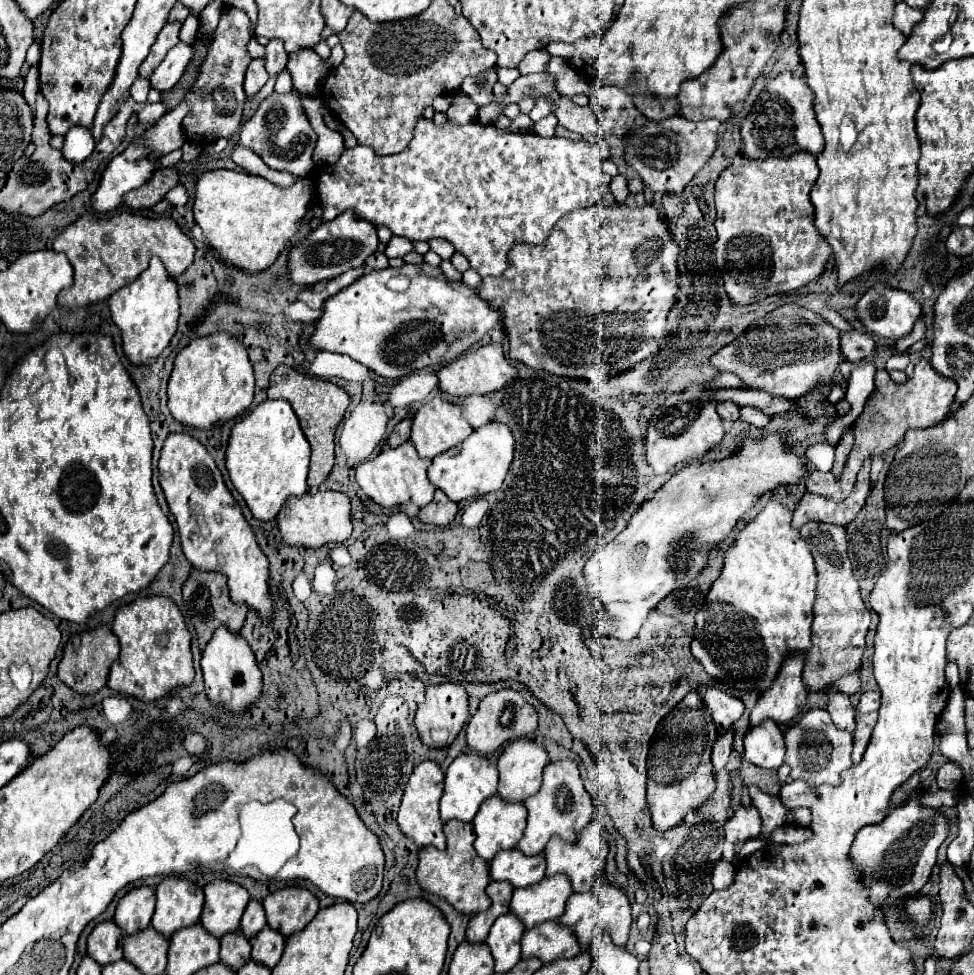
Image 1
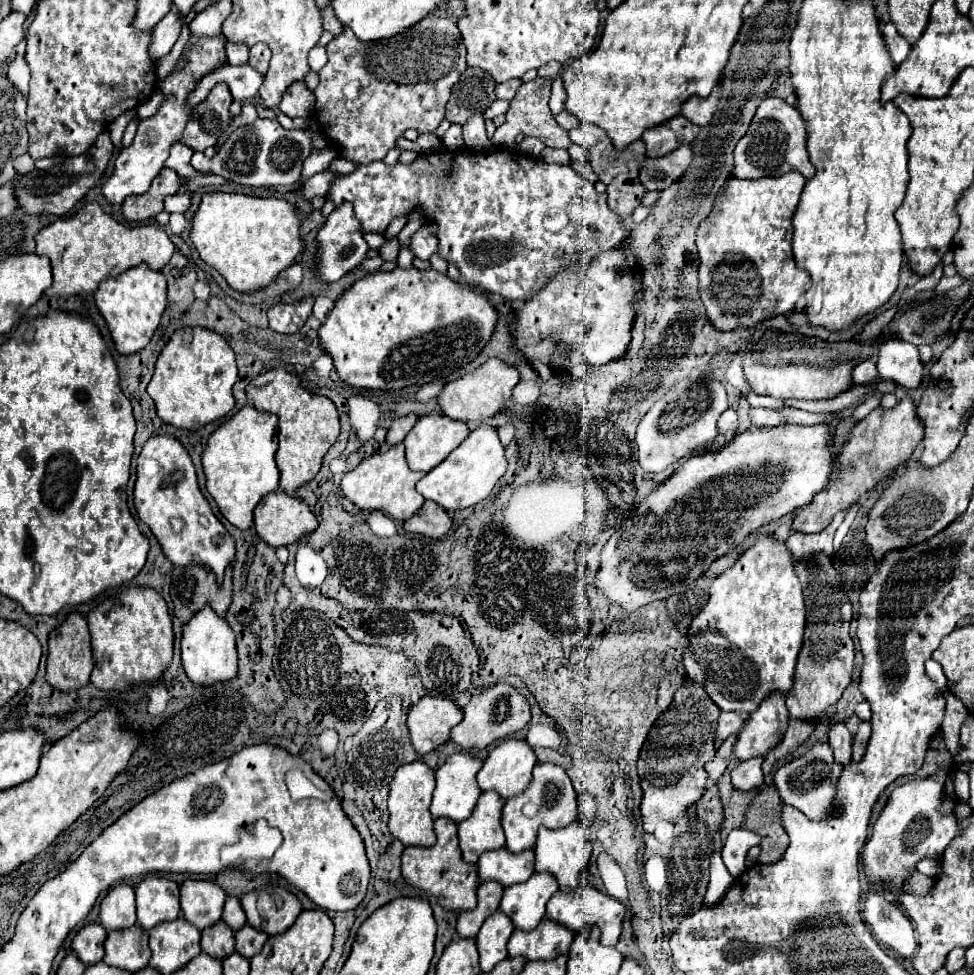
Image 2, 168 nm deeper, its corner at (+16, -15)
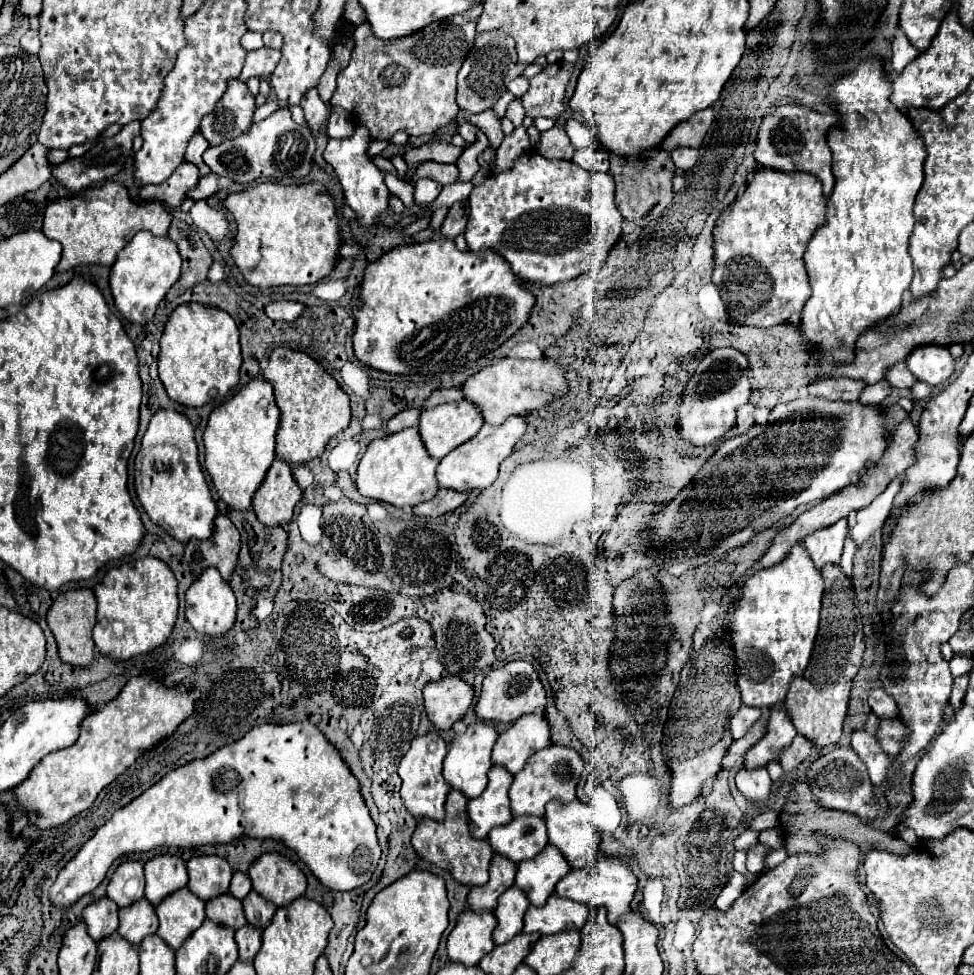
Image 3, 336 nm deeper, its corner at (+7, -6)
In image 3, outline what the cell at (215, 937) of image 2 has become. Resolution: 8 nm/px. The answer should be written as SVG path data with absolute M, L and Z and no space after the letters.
M229 892L205 902L205 914L209 920L223 924L223 926L229 926L233 930L239 930L241 926L247 924L241 900L233 898Z

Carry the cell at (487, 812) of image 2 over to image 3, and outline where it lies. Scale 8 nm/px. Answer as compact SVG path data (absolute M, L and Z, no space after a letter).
M493 766L489 770L489 784L483 794L469 800L469 828L475 838L487 838L491 828L513 820L507 796L511 782L513 776L505 770L505 766Z

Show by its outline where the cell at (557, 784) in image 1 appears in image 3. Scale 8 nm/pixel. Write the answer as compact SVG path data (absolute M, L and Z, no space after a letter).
M551 744L543 750L539 750L535 756L529 758L529 762L521 770L521 774L513 776L513 784L509 790L513 816L523 816L523 814L543 816L545 804L551 798L561 798L563 802L575 800L575 786L577 786L583 770L585 770L585 760L571 746Z

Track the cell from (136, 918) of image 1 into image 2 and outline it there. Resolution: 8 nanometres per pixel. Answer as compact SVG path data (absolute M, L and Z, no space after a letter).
M116 885L100 905L100 925L106 931L130 929L136 923L136 895L130 885Z

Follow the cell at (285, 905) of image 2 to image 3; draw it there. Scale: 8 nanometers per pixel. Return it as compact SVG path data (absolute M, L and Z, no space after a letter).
M277 852L261 854L249 866L249 878L253 882L253 890L275 906L287 906L295 898L303 896L307 888L307 878L299 866Z

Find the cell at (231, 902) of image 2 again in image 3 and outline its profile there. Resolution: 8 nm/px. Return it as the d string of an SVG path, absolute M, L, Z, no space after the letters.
M233 872L233 880L229 886L229 894L233 894L235 898L243 900L247 894L251 892L251 878L245 872Z

